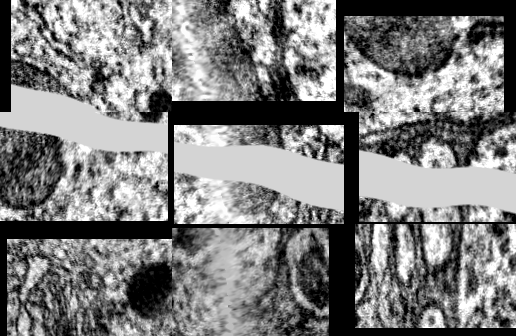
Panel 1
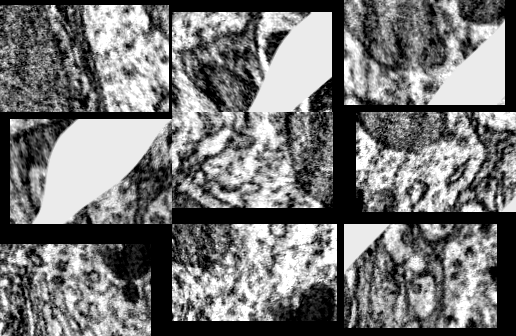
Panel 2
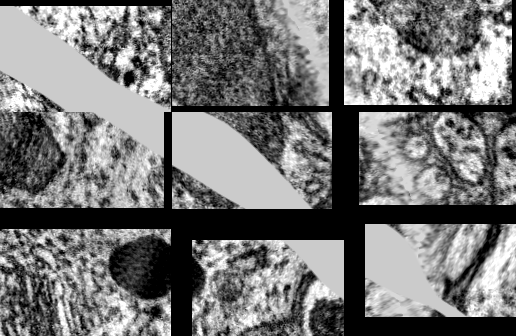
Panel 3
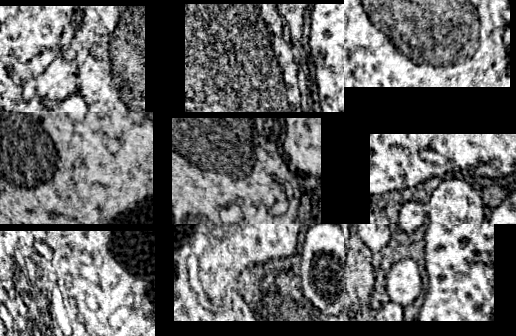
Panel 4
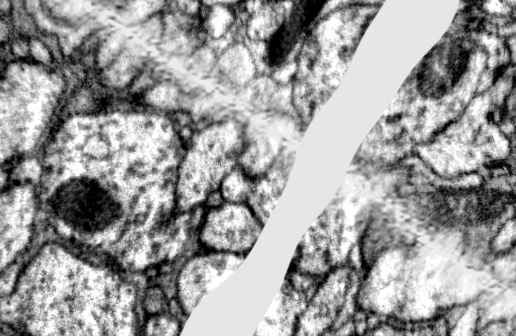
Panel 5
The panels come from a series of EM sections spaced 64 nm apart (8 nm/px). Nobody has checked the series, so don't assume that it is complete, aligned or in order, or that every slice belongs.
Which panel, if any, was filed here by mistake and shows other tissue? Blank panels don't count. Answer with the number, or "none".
5

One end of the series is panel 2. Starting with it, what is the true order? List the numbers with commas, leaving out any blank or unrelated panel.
2, 4, 3, 1

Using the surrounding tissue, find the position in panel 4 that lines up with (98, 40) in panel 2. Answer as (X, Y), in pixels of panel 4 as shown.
(326, 66)

